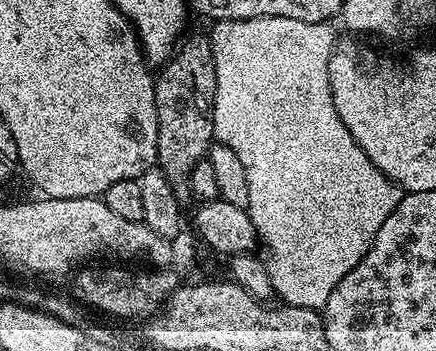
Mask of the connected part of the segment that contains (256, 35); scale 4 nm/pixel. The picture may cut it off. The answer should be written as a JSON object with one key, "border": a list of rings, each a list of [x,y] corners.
{"border":[[[267,16],[266,18],[252,18],[251,20],[227,20],[222,17],[214,24],[213,31],[207,34],[213,59],[215,60],[215,76],[217,77],[217,91],[215,92],[215,104],[213,105],[213,136],[220,145],[231,148],[235,156],[239,156],[243,163],[243,169],[247,171],[247,188],[249,189],[249,215],[257,229],[257,237],[260,245],[265,246],[269,253],[267,267],[270,283],[273,285],[273,293],[286,306],[298,306],[299,308],[311,308],[320,311],[327,304],[327,296],[335,292],[335,284],[367,256],[367,248],[375,240],[379,228],[383,228],[383,220],[395,212],[395,208],[401,203],[403,191],[397,183],[385,178],[359,144],[355,144],[355,136],[347,132],[343,120],[339,120],[339,112],[335,112],[335,100],[331,96],[331,84],[329,83],[329,61],[333,55],[335,37],[333,38],[333,26],[327,22],[304,22],[303,20],[291,20],[287,16]]]}

